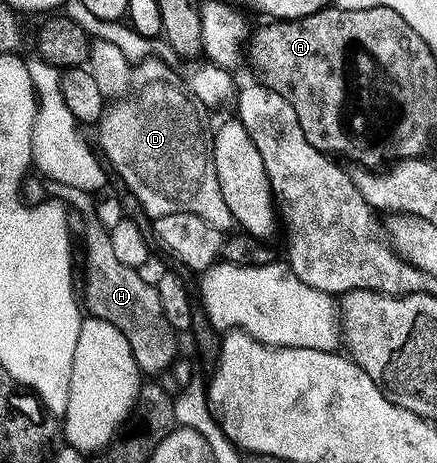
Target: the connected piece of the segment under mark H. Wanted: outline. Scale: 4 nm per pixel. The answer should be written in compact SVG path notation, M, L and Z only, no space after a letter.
M89 208L83 209L79 218L81 230L85 240L85 298L83 294L83 306L92 317L102 318L111 324L115 324L125 333L125 338L129 341L137 366L146 375L157 374L160 370L168 371L173 361L179 355L177 349L178 331L173 329L173 325L165 319L165 313L161 311L161 301L156 286L145 284L137 275L136 269L128 267L115 256L109 239L109 230L102 226L101 219Z

